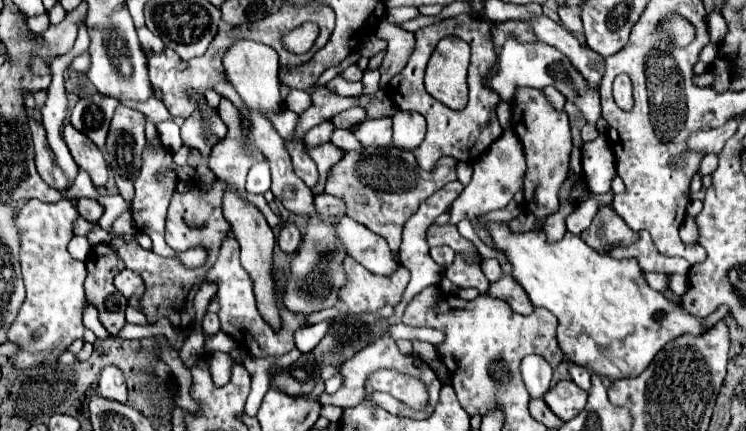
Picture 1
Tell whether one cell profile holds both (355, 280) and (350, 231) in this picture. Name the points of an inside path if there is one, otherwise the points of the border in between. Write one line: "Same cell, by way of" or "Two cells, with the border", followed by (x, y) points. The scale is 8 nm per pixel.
Two cells, with the border (348, 256), (351, 256), (358, 264), (367, 268), (370, 272), (384, 276), (390, 276), (401, 265)

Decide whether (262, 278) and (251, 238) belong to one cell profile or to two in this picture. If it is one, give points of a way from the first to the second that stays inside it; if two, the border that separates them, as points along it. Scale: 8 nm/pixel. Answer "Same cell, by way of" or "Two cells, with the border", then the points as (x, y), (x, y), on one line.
Same cell, by way of (259, 258)

